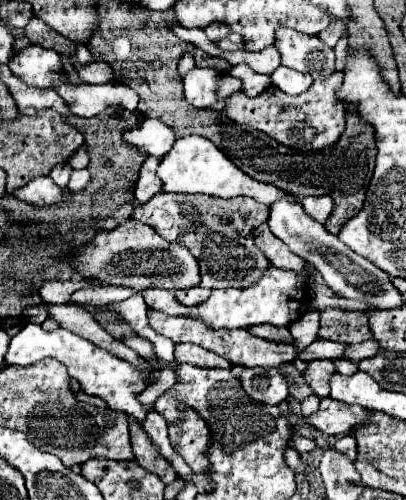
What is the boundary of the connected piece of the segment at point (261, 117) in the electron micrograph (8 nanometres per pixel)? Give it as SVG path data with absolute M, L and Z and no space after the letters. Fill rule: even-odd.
M334 72L328 78L314 80L312 86L300 96L288 96L274 86L268 88L258 98L248 98L242 92L236 92L226 100L224 114L232 122L264 132L266 136L274 138L276 142L288 148L296 148L302 152L330 148L332 144L340 140L346 128L346 110L344 110L344 104L340 104L336 96L336 90L340 88L342 78L344 78L342 72Z

